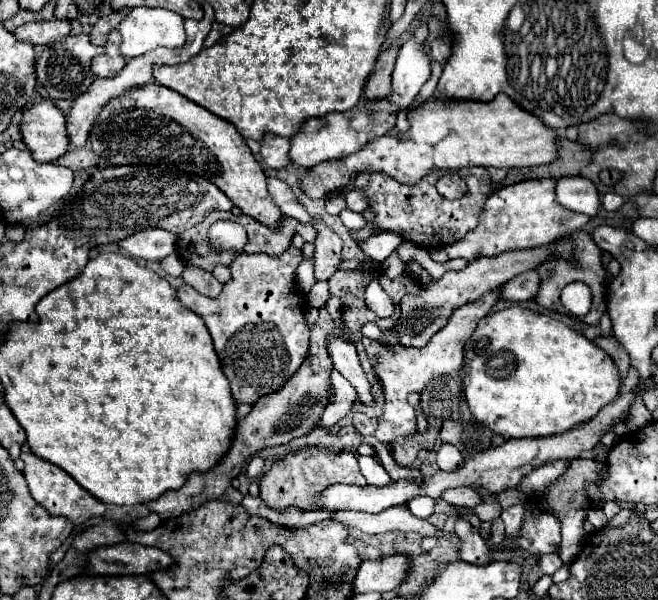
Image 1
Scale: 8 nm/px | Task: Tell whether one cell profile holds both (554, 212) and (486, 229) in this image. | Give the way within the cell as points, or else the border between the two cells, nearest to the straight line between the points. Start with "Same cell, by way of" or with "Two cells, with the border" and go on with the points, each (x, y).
Same cell, by way of (537, 219), (515, 225)

